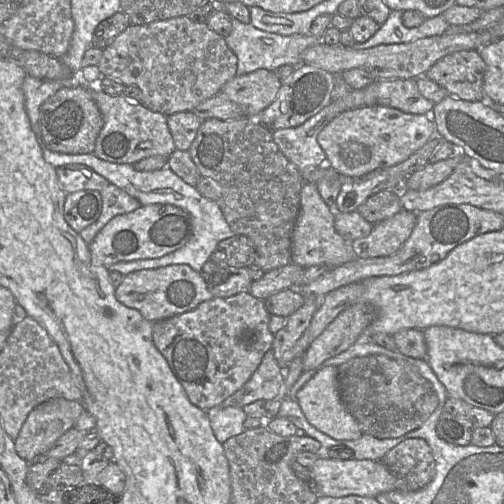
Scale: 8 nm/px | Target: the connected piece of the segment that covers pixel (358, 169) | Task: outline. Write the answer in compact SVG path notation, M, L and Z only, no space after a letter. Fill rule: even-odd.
M377 104L342 112L324 126L317 140L326 154L326 164L344 179L352 180L399 164L434 135L435 126L430 114L411 114Z

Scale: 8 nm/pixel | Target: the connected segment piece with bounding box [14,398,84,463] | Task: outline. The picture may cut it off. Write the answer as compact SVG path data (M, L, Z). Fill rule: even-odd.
M64 398L48 400L34 408L25 420L15 442L18 455L28 463L42 457L84 411L82 402Z

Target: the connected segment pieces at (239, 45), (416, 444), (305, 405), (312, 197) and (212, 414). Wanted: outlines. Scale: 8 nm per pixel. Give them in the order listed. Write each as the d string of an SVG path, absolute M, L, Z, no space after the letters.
M236 18L232 19L232 30L225 36L228 47L235 53L238 59L237 75L250 73L257 69L267 69L275 71L283 65L298 66L301 64L303 52L322 40L313 35L290 35L283 36L270 33L254 27L251 23L243 23Z
M422 438L403 440L386 453L381 462L396 476L400 491L420 490L435 475L432 450Z
M322 366L297 392L296 401L306 419L316 429L336 440L357 440L363 434L357 421L344 406L337 384L337 369L335 366Z
M305 182L300 193L299 214L292 232L292 262L304 268L324 265L335 267L354 260L350 242L335 229L334 220L337 211L333 211L322 199L316 183Z
M215 407L206 412L208 412L213 433L221 444L245 430L244 421L247 416L242 408Z

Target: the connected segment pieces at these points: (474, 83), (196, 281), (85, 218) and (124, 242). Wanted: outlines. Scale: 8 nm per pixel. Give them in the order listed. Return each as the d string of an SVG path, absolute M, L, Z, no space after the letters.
M463 50L441 58L424 76L456 98L483 101L485 71L486 64L478 50Z
M174 264L155 269L139 270L125 275L121 284L115 288L115 297L120 303L138 310L146 320L154 323L193 310L200 303L212 299L213 295L210 286L200 272L186 264Z
M81 190L68 193L64 203L64 217L77 233L93 224L101 215L101 193L97 190Z
M169 204L142 205L133 212L112 218L89 244L95 264L108 267L118 262L160 258L183 247L194 233L194 219Z

